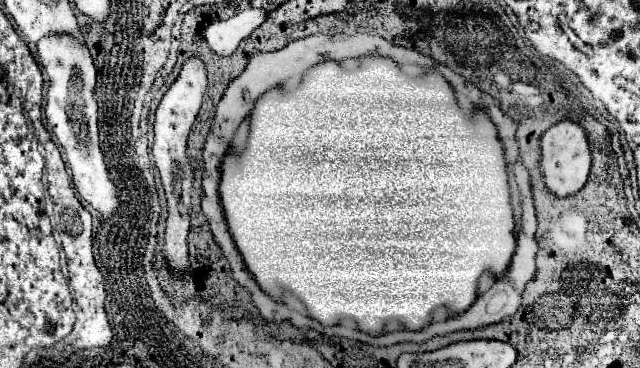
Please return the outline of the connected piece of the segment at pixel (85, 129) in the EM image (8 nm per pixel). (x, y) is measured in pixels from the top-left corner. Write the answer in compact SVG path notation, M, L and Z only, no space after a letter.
M50 34L46 38L40 38L36 46L40 66L50 80L44 108L48 126L54 132L58 146L64 150L80 198L96 208L102 218L108 218L108 214L118 206L118 196L100 147L98 105L94 98L96 68L90 52L82 42L70 38L68 34Z

